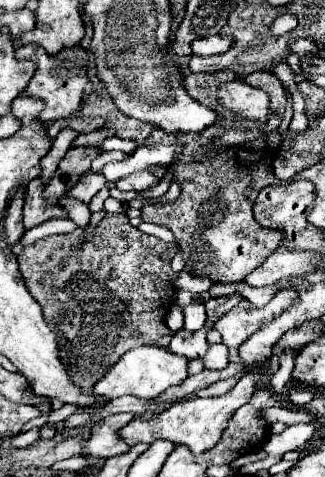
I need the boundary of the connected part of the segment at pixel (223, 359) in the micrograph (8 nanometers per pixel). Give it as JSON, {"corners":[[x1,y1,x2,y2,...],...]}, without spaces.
{"corners":[[224,343,220,345,210,345,204,359,204,367,206,369,222,369,228,365,228,349]]}

